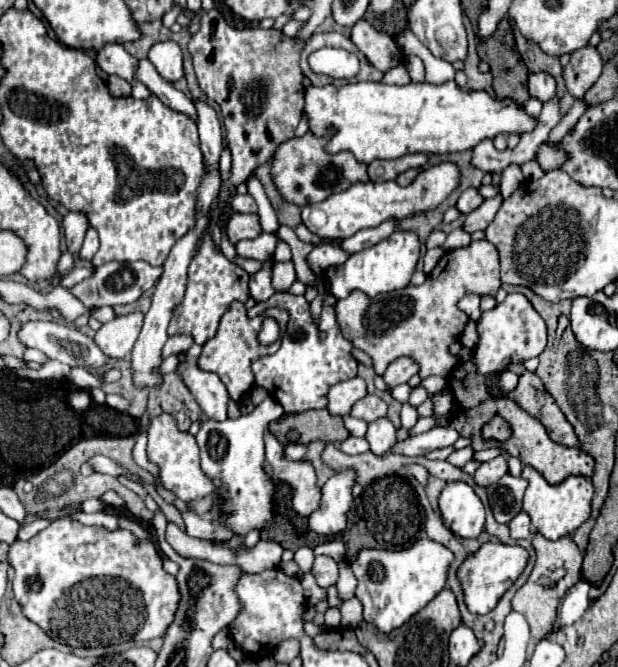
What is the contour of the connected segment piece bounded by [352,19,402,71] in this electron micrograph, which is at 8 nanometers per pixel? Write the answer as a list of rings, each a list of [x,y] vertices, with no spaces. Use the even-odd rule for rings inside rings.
[[[364,19],[352,27],[352,41],[380,71],[390,71],[392,67],[402,63],[402,53],[396,47],[396,41],[388,33],[376,31]]]

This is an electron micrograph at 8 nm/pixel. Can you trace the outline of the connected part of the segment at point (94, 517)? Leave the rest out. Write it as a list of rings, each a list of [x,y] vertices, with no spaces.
[[[100,511],[100,513],[72,513],[70,515],[72,519],[78,519],[82,521],[84,525],[104,525],[106,529],[116,529],[118,523],[116,523],[116,517],[112,513],[106,513],[106,511]]]

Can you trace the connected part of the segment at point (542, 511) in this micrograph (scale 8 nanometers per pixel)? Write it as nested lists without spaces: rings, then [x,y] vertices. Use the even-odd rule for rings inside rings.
[[[524,467],[522,477],[528,481],[528,489],[524,493],[524,511],[530,515],[532,527],[546,539],[556,541],[560,537],[572,535],[584,521],[588,521],[592,513],[592,495],[594,495],[592,481],[588,481],[586,477],[568,477],[560,485],[550,485],[532,467]]]

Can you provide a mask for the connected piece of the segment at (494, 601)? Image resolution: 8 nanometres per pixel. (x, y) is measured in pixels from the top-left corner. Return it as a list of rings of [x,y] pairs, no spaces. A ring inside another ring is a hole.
[[[486,543],[486,545],[482,545],[476,551],[476,555],[468,557],[462,563],[462,567],[458,569],[458,577],[460,577],[462,589],[464,589],[468,611],[478,613],[478,615],[490,613],[498,605],[500,597],[520,577],[526,563],[528,563],[528,551],[518,547],[518,545],[504,545],[504,543]]]

